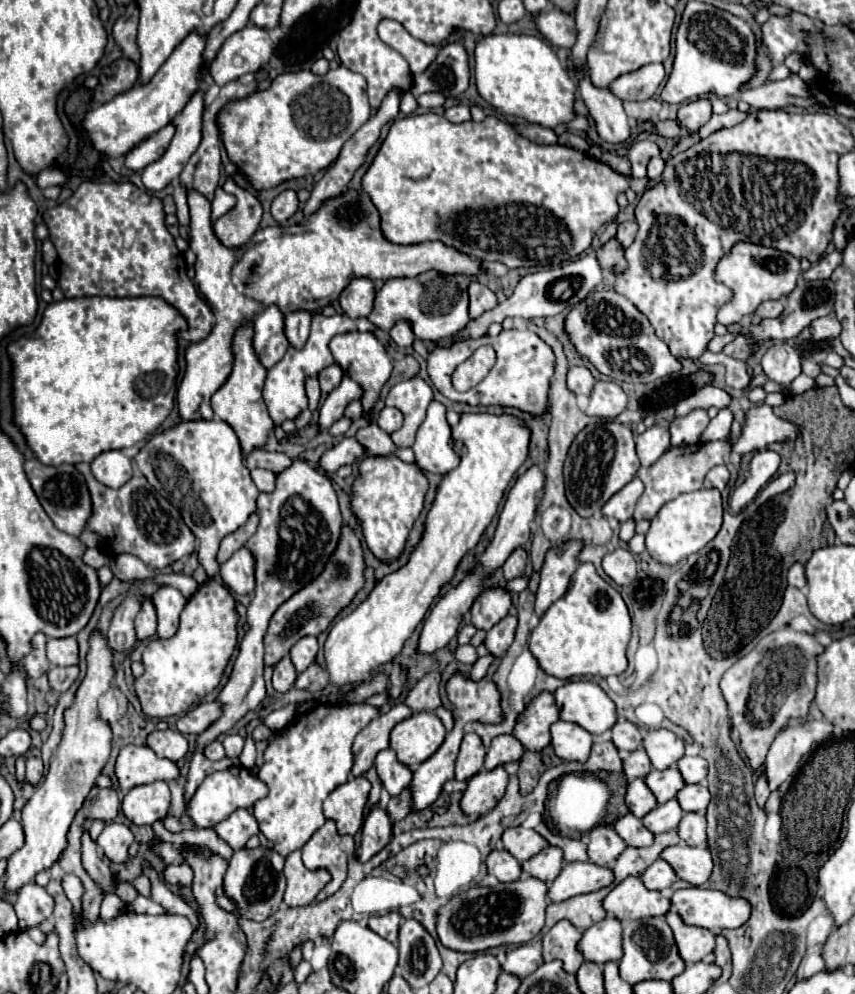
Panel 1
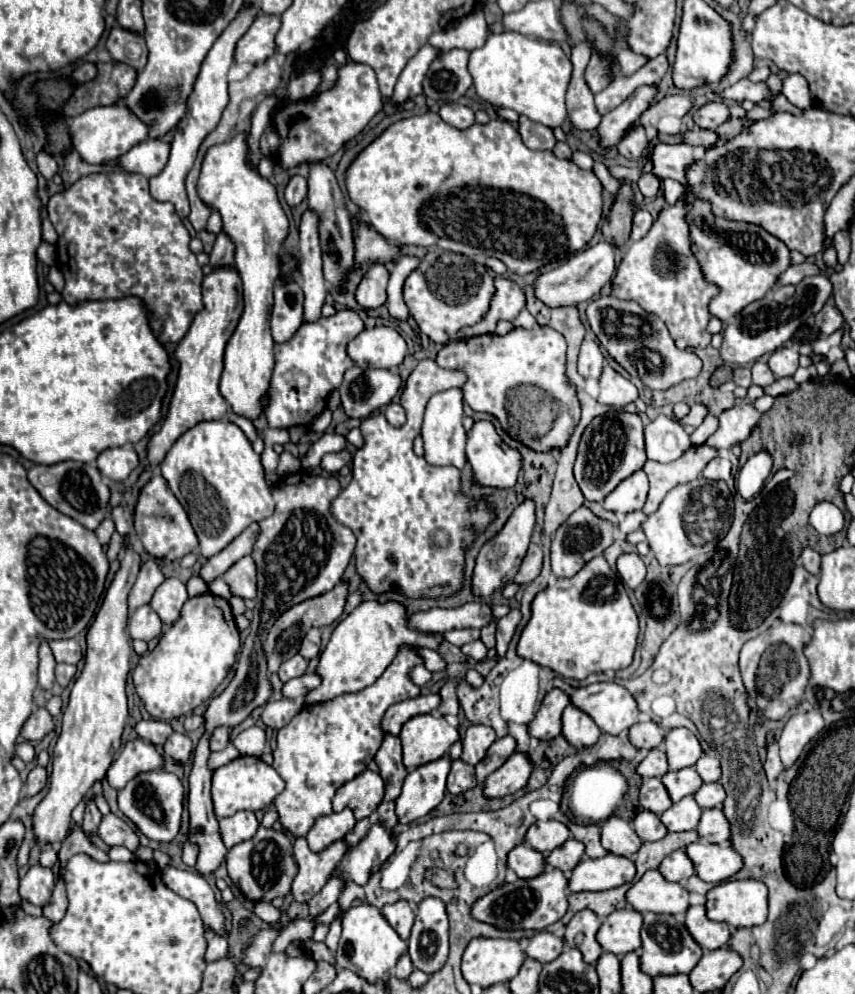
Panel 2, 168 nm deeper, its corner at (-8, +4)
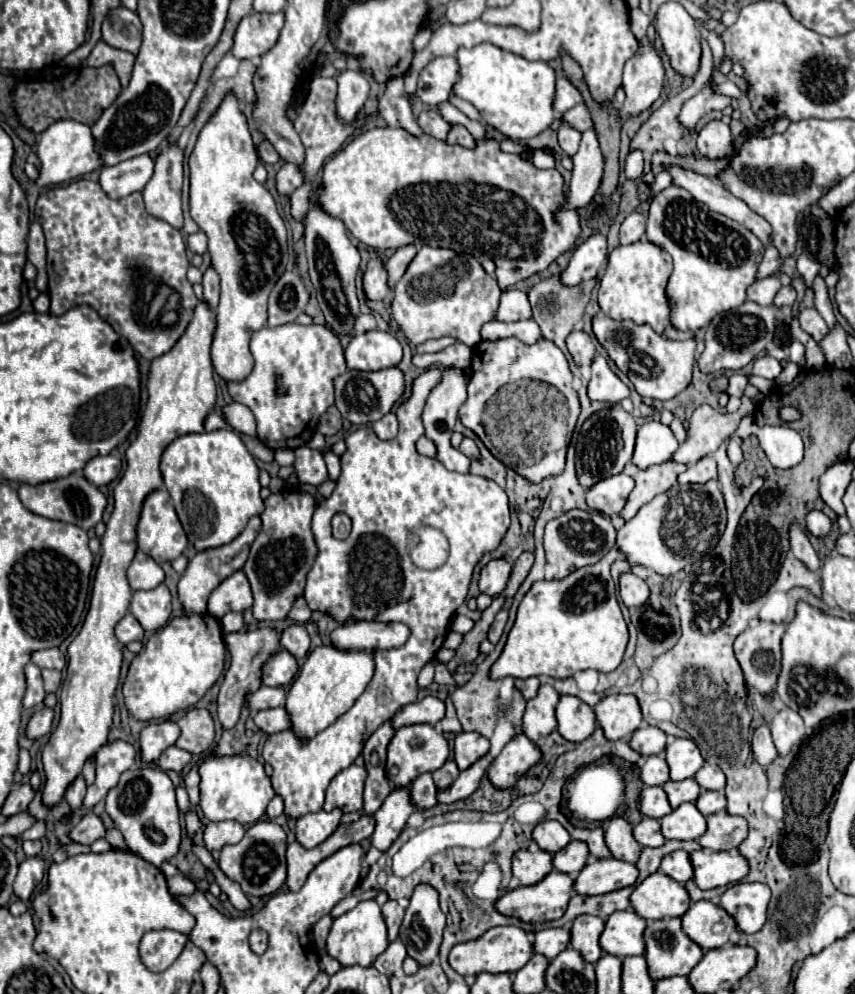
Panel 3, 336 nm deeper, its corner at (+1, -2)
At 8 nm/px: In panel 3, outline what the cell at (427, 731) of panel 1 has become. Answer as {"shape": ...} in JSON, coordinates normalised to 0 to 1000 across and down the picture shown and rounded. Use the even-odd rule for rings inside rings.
{"shape":[[[477,729],[468,731],[454,749],[454,764],[451,764],[451,784],[458,792],[473,794],[480,792],[482,786],[494,778],[508,778],[519,770],[526,760],[524,745],[512,737],[505,729]]]}

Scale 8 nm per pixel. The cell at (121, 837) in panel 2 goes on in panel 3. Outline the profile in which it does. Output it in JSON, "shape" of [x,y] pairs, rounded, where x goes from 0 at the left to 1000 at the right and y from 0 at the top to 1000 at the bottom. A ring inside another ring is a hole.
{"shape":[[[103,818],[98,820],[82,836],[82,844],[87,848],[96,848],[96,850],[108,850],[112,844],[122,842],[124,838],[124,832],[122,828],[117,826],[117,822],[112,822],[110,818]]]}

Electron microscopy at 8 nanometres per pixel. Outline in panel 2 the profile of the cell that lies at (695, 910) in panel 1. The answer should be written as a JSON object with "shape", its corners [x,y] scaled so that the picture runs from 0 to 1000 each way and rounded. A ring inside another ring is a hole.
{"shape":[[[881,884],[848,886],[827,898],[825,914],[832,927],[855,933],[883,933],[897,925],[897,894]]]}

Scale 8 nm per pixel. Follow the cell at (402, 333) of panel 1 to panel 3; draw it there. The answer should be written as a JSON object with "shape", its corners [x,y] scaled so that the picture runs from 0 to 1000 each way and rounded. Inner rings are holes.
{"shape":[[[473,246],[451,263],[451,273],[454,273],[454,283],[456,283],[454,287],[456,289],[461,289],[463,283],[468,281],[468,277],[473,277],[473,273],[475,273],[477,265],[484,261],[487,253],[489,253],[487,246]]]}

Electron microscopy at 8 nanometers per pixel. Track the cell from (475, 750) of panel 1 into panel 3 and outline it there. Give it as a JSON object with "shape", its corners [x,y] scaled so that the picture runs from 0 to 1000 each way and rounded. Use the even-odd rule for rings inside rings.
{"shape":[[[536,737],[531,749],[531,764],[536,774],[547,774],[561,762],[566,762],[573,754],[573,745],[561,737]]]}

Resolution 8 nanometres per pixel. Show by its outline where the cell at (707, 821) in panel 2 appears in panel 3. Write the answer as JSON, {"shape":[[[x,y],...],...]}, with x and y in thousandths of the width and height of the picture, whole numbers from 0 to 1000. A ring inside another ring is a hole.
{"shape":[[[837,818],[828,822],[828,836],[816,844],[816,848],[833,856],[861,854],[875,840],[875,828],[870,822]]]}

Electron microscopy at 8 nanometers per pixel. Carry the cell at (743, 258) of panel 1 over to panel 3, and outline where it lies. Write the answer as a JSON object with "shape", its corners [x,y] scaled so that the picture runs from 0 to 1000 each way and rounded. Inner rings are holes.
{"shape":[[[788,186],[763,200],[756,240],[788,261],[779,299],[784,305],[784,325],[795,333],[814,333],[826,329],[835,317],[865,309],[873,303],[873,291],[884,283],[884,269],[896,251],[880,232],[842,214],[828,212],[802,190]]]}

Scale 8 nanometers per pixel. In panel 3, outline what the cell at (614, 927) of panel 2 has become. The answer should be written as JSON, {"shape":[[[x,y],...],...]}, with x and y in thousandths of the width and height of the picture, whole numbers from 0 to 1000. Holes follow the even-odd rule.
{"shape":[[[720,916],[709,927],[709,935],[702,943],[702,953],[720,963],[753,961],[753,935],[756,927],[744,916]]]}

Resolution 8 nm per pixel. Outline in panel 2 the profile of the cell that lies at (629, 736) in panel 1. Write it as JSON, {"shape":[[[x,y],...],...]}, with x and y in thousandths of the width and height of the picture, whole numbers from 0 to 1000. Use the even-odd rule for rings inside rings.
{"shape":[[[764,725],[743,727],[736,731],[736,745],[745,754],[766,754],[775,745],[775,735]]]}

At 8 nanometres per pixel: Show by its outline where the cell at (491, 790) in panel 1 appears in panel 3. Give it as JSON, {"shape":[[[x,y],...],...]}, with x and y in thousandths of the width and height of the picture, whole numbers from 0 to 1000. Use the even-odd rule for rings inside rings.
{"shape":[[[613,737],[599,741],[587,758],[575,766],[571,774],[571,782],[575,784],[578,792],[599,792],[604,786],[632,766],[634,756],[627,747],[622,747]]]}

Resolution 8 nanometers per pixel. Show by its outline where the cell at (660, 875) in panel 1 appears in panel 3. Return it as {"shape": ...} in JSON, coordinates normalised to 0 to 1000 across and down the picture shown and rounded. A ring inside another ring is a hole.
{"shape":[[[788,856],[784,860],[779,860],[774,864],[774,870],[772,870],[772,876],[779,878],[781,882],[791,884],[793,888],[802,888],[805,884],[809,884],[809,866],[807,866],[807,858],[802,856]]]}

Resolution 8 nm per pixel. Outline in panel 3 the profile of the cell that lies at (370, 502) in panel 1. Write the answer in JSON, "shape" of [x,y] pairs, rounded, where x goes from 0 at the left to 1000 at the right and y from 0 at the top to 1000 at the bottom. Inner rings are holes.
{"shape":[[[515,369],[501,371],[496,377],[491,377],[484,383],[482,397],[475,405],[470,405],[463,413],[468,424],[468,436],[458,444],[444,444],[440,436],[433,430],[419,432],[405,440],[405,456],[400,458],[400,476],[393,484],[393,492],[388,498],[372,508],[365,522],[365,536],[372,550],[372,560],[365,568],[365,572],[358,578],[358,595],[356,603],[360,605],[360,611],[365,615],[381,615],[393,623],[395,627],[402,627],[407,623],[412,625],[468,625],[477,629],[480,643],[465,651],[454,655],[440,655],[437,657],[437,681],[430,687],[428,695],[416,703],[416,707],[398,719],[386,731],[374,735],[367,743],[360,743],[356,747],[346,747],[346,739],[337,733],[330,737],[316,739],[316,743],[309,749],[306,762],[311,768],[318,770],[318,792],[320,796],[332,804],[332,818],[337,822],[349,824],[351,820],[358,820],[360,816],[374,816],[379,810],[379,798],[386,788],[400,774],[409,772],[414,764],[421,760],[426,745],[444,731],[444,727],[454,725],[465,713],[473,709],[480,709],[489,701],[489,687],[487,681],[491,673],[505,665],[517,651],[524,629],[533,619],[533,613],[543,607],[547,599],[547,591],[552,585],[554,570],[559,564],[578,554],[587,540],[592,538],[596,530],[596,514],[594,514],[594,500],[589,492],[578,486],[575,482],[559,480],[552,476],[531,476],[524,474],[515,464],[496,460],[487,454],[487,444],[496,438],[494,430],[494,411],[501,399],[501,393],[515,383]],[[402,514],[412,522],[412,534],[405,542],[391,542],[386,540],[386,522]],[[487,528],[512,528],[512,532],[522,538],[526,546],[526,558],[522,566],[508,574],[489,572],[484,566],[480,566],[477,558],[477,534]]]}

